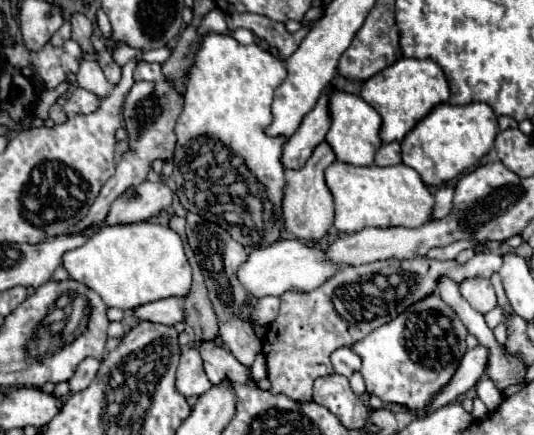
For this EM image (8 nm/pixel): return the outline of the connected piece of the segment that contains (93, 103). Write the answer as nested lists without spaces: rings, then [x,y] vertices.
[[[77,88],[69,96],[69,100],[65,102],[63,112],[67,116],[73,116],[73,114],[91,114],[91,112],[95,112],[99,108],[99,104],[101,104],[101,98],[97,94],[89,92],[85,88]]]

